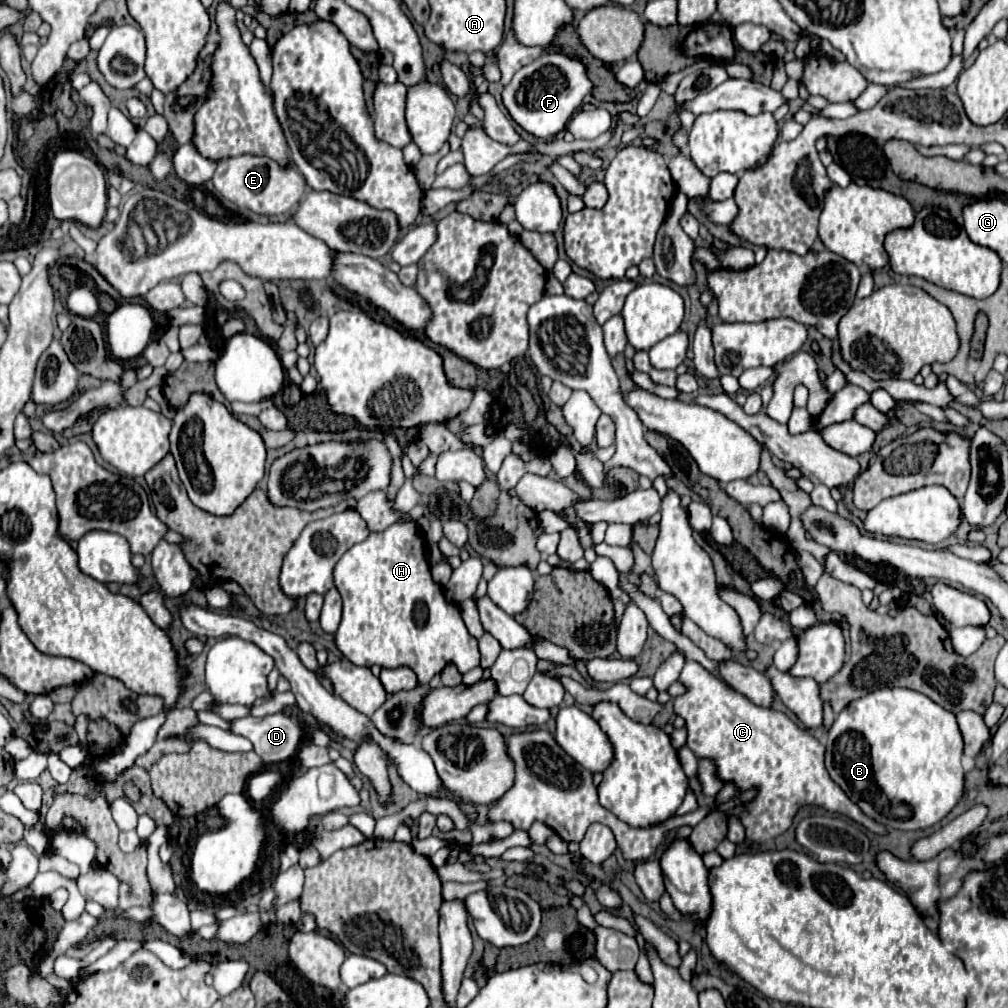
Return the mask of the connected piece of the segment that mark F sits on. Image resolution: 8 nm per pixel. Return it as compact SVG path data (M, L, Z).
M543 53L531 65L521 67L509 85L503 89L503 105L511 119L537 139L551 139L563 127L565 121L581 107L583 97L591 93L593 83L579 59L571 59L563 53Z

